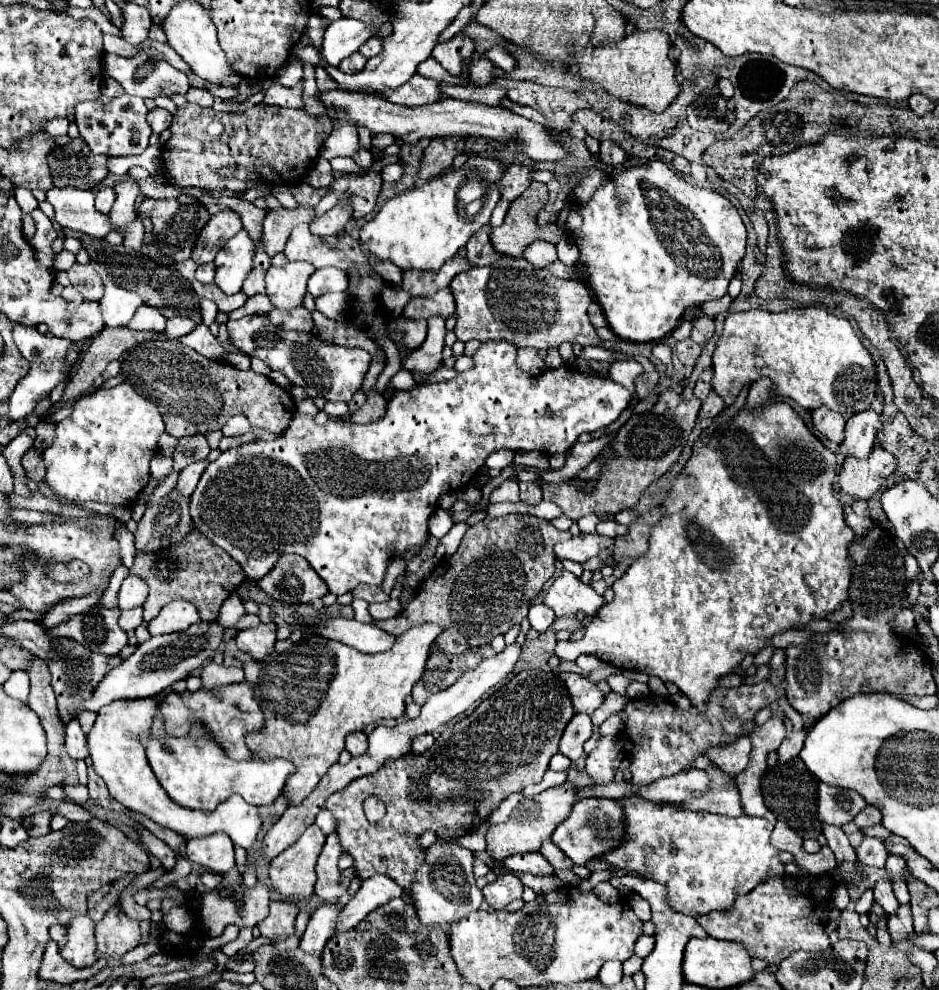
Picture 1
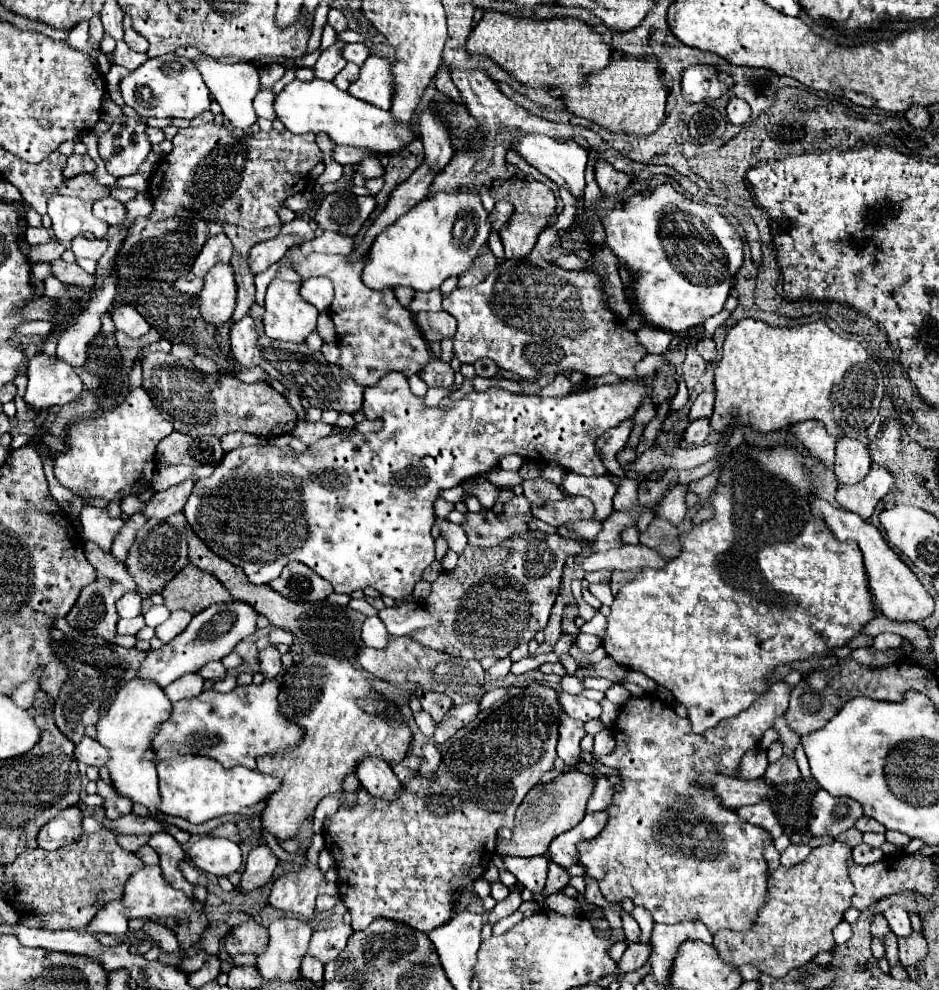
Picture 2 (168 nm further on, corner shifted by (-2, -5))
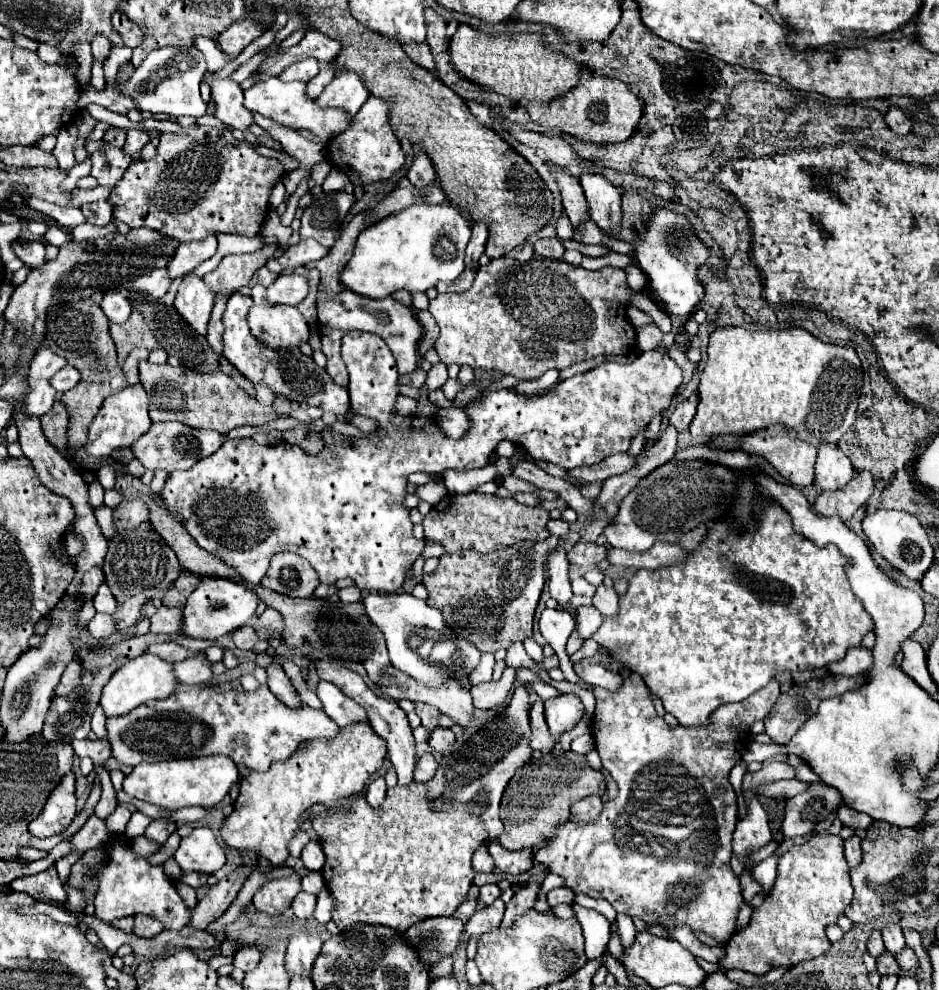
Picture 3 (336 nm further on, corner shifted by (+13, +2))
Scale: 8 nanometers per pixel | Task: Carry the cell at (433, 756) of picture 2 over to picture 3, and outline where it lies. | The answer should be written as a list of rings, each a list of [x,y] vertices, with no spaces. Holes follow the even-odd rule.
[[[424,754],[422,758],[418,758],[418,764],[416,764],[416,770],[414,770],[414,780],[416,782],[430,782],[436,774],[436,760],[432,754]]]

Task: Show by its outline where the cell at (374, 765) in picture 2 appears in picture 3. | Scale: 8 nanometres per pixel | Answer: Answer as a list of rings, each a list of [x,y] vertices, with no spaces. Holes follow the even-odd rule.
[[[376,778],[376,782],[372,782],[372,784],[368,786],[366,800],[368,800],[370,806],[380,808],[380,804],[384,802],[384,796],[386,796],[386,782],[384,782],[384,778]]]

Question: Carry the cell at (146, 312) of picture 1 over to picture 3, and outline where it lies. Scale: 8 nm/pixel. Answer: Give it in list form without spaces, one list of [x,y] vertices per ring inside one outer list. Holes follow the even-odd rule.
[[[118,290],[106,292],[104,298],[102,298],[102,302],[100,302],[100,308],[104,310],[104,314],[106,314],[106,318],[110,322],[118,322],[118,324],[126,322],[128,316],[130,316],[130,310],[132,310],[126,294],[118,292]]]

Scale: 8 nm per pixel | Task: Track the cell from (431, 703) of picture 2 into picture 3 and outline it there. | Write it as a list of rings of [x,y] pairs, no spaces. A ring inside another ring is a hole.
[[[416,704],[416,714],[422,718],[422,726],[428,728],[428,732],[432,732],[438,726],[438,710],[434,706],[428,704]]]

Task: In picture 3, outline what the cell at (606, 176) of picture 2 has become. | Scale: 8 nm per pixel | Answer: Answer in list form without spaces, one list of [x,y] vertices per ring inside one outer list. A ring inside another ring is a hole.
[[[582,174],[580,184],[590,204],[590,218],[598,224],[598,228],[604,234],[614,238],[622,222],[622,210],[620,210],[622,190],[612,186],[600,174]]]

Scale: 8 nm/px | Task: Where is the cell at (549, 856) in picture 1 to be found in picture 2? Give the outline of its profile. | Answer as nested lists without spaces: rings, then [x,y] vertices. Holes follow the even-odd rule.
[[[549,861],[549,877],[547,877],[545,893],[561,891],[567,883],[569,883],[569,875],[567,875],[567,871],[565,871],[561,865],[555,865],[553,861]]]

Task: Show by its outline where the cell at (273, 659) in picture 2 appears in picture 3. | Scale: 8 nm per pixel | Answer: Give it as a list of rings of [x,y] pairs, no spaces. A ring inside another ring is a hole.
[[[268,666],[266,672],[268,672],[268,688],[272,690],[272,694],[288,708],[300,708],[302,700],[296,694],[296,690],[294,690],[292,682],[288,680],[288,676],[284,674],[284,670],[280,666]]]

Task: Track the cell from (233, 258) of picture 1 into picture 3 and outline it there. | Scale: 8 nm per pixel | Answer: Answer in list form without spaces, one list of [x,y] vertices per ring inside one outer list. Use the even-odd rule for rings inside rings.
[[[186,276],[186,280],[180,284],[174,306],[184,322],[196,330],[196,334],[206,334],[214,296],[200,276]]]

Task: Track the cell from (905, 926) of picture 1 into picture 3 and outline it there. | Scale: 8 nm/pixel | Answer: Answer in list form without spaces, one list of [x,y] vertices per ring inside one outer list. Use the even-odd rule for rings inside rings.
[[[908,946],[902,950],[902,954],[896,960],[898,960],[898,964],[900,964],[902,970],[916,970],[918,968],[918,958],[912,952],[912,948],[908,948]]]

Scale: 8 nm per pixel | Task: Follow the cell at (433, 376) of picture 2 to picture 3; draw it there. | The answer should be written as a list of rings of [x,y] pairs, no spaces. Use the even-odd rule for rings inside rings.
[[[416,368],[414,372],[410,372],[406,376],[400,376],[398,384],[406,384],[406,386],[412,386],[412,388],[422,388],[424,380],[426,380],[426,372],[422,368]]]

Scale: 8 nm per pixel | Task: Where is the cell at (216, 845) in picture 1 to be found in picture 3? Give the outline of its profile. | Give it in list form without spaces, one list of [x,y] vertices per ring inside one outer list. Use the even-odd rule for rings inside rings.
[[[198,826],[188,836],[184,836],[180,840],[174,858],[184,872],[204,872],[204,874],[214,874],[226,862],[224,850],[216,842],[208,826]]]

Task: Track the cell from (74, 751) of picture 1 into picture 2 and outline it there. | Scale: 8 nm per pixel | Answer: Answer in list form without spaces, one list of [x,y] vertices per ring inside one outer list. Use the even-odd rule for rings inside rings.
[[[83,737],[83,741],[79,745],[75,745],[75,759],[79,763],[85,765],[95,765],[95,767],[103,767],[103,763],[107,761],[107,749],[103,749],[95,739],[91,737]]]

